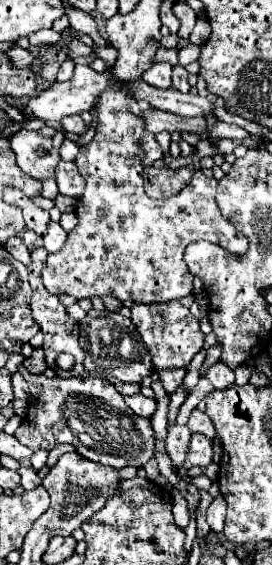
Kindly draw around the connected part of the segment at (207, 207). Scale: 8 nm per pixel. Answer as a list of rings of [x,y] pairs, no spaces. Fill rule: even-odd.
[[[107,88],[101,98],[97,100],[97,134],[95,138],[77,154],[77,166],[79,172],[85,176],[85,192],[81,196],[81,204],[77,204],[75,214],[79,218],[79,224],[69,232],[65,246],[47,256],[47,266],[41,272],[43,284],[51,294],[71,294],[75,298],[91,298],[91,296],[105,296],[113,290],[115,298],[125,302],[169,302],[179,300],[187,294],[191,294],[191,282],[193,276],[187,270],[187,264],[183,260],[183,250],[187,244],[197,240],[213,242],[221,248],[225,248],[231,256],[243,256],[249,248],[249,240],[229,224],[221,216],[221,210],[215,202],[215,192],[219,182],[215,178],[205,176],[199,168],[195,168],[191,176],[189,188],[181,190],[179,194],[171,198],[153,200],[143,190],[143,168],[147,164],[153,164],[155,160],[163,158],[163,150],[157,144],[155,136],[143,128],[143,120],[129,112],[129,100],[121,90]]]

